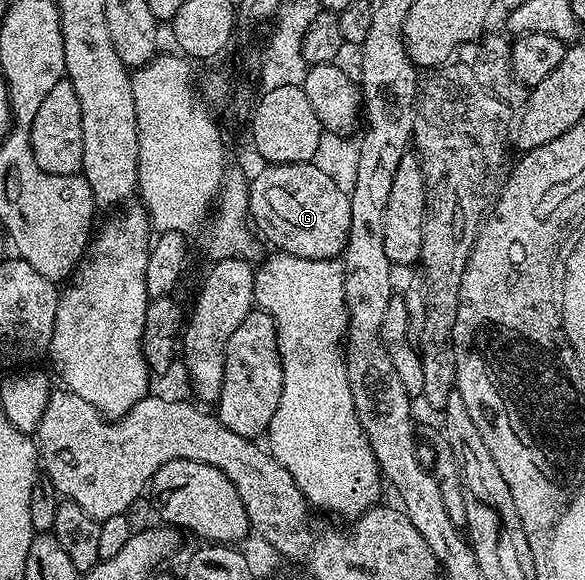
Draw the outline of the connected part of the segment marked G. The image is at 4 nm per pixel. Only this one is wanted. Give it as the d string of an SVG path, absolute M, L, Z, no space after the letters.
M275 163L272 165L262 166L262 171L254 177L253 183L248 184L249 188L249 219L252 226L261 230L260 238L273 246L278 252L286 255L294 255L295 257L303 257L304 259L337 259L342 254L347 245L347 233L351 229L351 201L349 200L349 192L339 189L330 177L327 177L322 170L317 169L312 163Z

